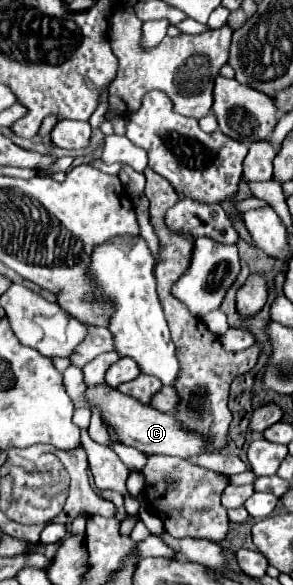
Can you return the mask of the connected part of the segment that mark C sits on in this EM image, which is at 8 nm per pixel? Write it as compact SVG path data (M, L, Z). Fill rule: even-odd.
M97 384L87 386L85 398L89 404L97 406L101 412L101 420L107 424L107 428L113 428L117 440L125 446L133 446L145 454L167 454L167 456L179 456L189 458L203 452L205 442L197 434L189 434L173 420L167 412L157 412L155 408L141 404L139 400L133 400L131 396L125 396L117 388L111 388L109 384Z

